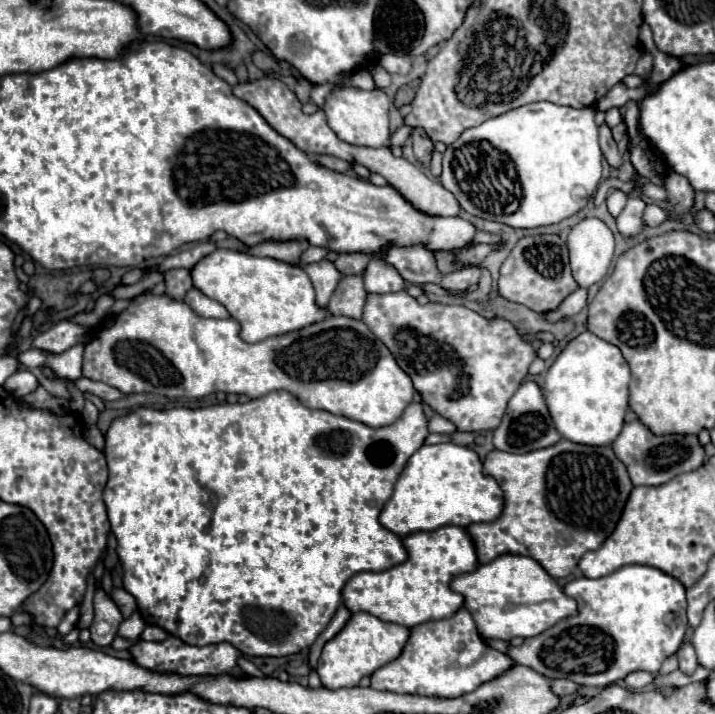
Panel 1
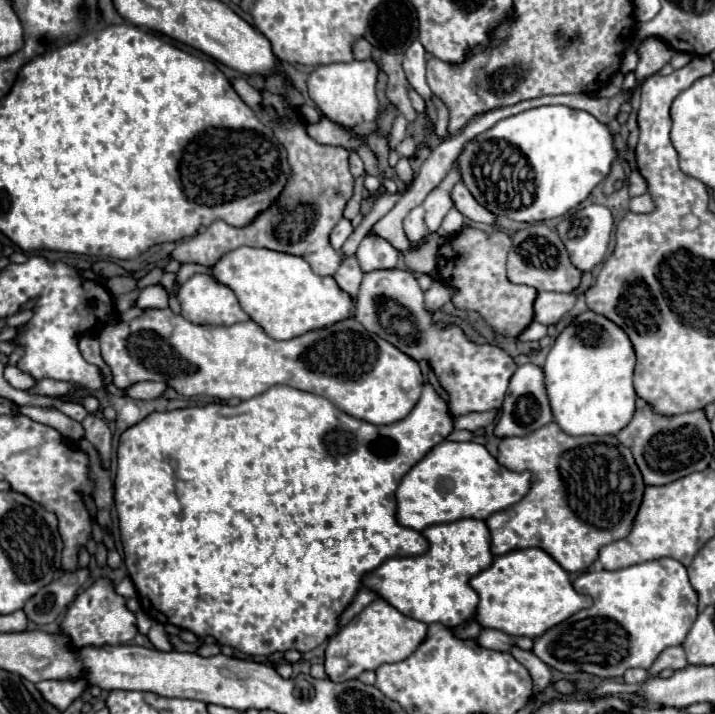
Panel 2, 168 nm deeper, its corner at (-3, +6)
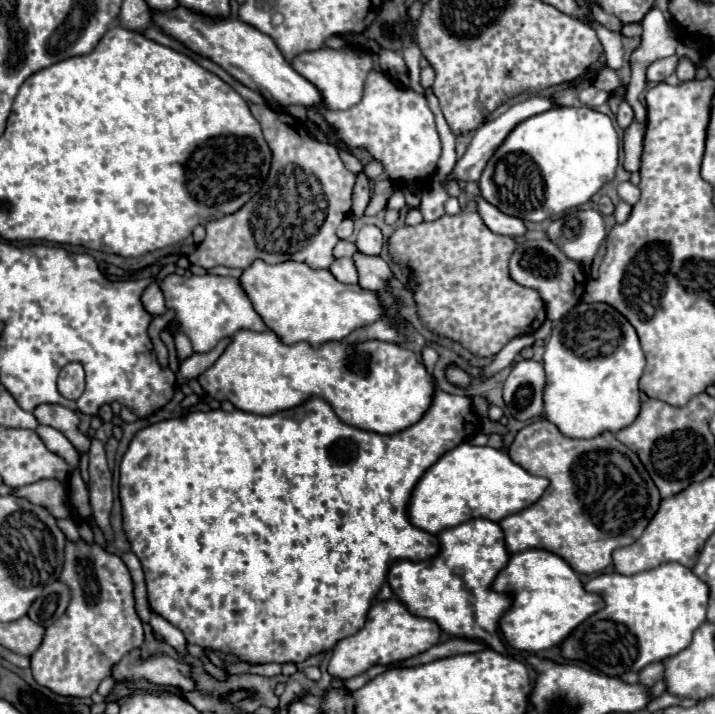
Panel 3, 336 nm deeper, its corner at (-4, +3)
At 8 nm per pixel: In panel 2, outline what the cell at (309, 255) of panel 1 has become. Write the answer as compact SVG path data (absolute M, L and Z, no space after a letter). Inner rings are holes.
M341 219L341 221L333 227L333 231L331 231L331 239L329 239L329 241L331 241L331 247L339 251L351 233L353 233L351 223L349 223L347 219Z

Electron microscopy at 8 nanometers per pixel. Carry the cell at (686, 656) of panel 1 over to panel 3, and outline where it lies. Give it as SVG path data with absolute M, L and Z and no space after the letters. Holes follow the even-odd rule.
M650 664L646 666L640 674L638 674L638 684L642 684L644 688L652 688L658 680L662 680L662 664Z

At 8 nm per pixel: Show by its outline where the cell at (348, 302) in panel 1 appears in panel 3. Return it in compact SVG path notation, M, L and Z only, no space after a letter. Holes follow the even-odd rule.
M338 258L332 262L330 272L336 276L336 280L344 284L356 284L358 282L358 270L354 266L352 258Z

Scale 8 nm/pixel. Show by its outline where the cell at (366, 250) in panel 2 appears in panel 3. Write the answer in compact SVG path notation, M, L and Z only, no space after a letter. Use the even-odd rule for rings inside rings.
M372 224L362 226L360 232L358 232L358 238L356 238L356 246L364 254L378 256L380 250L382 250L382 246L384 246L384 238L382 238L380 228L378 226L372 226Z

